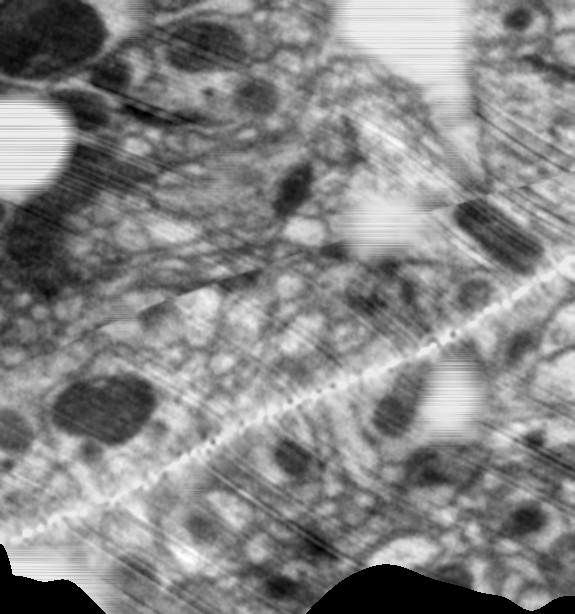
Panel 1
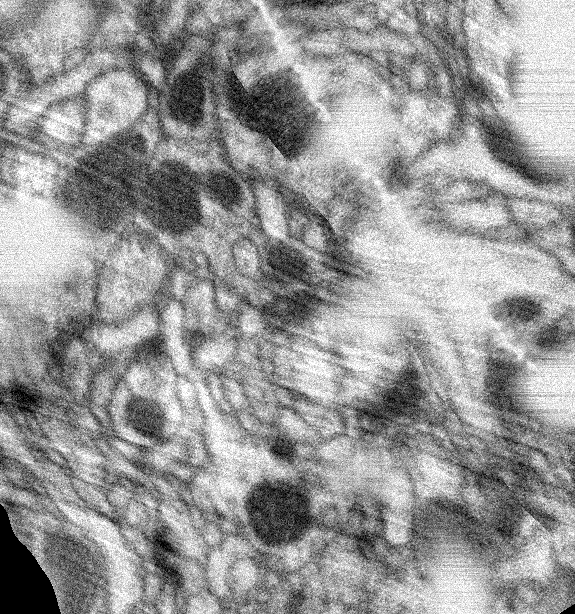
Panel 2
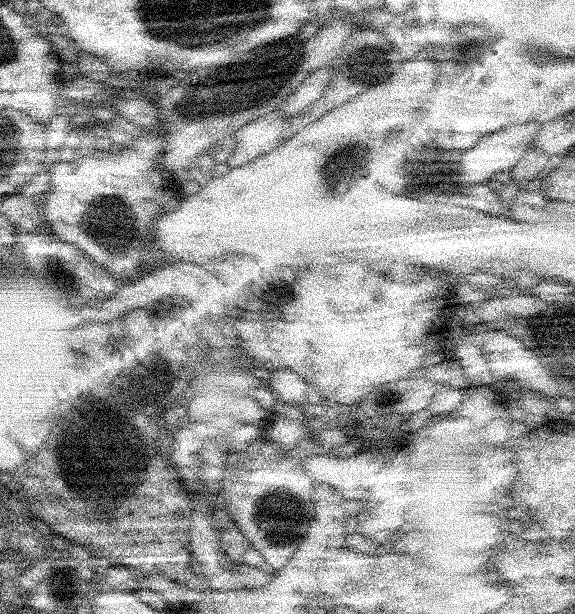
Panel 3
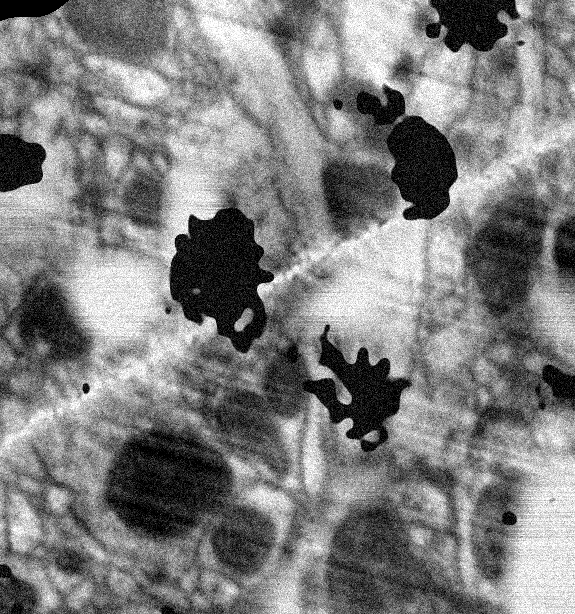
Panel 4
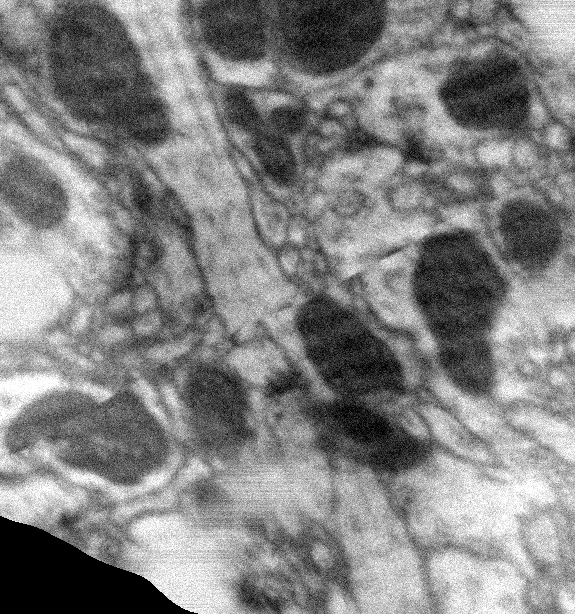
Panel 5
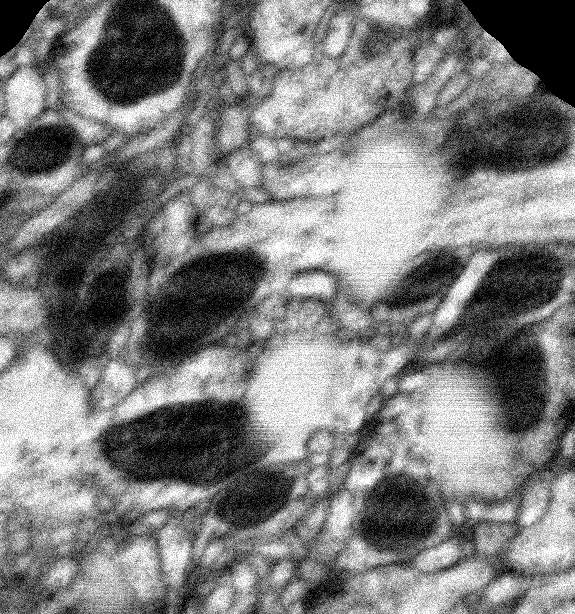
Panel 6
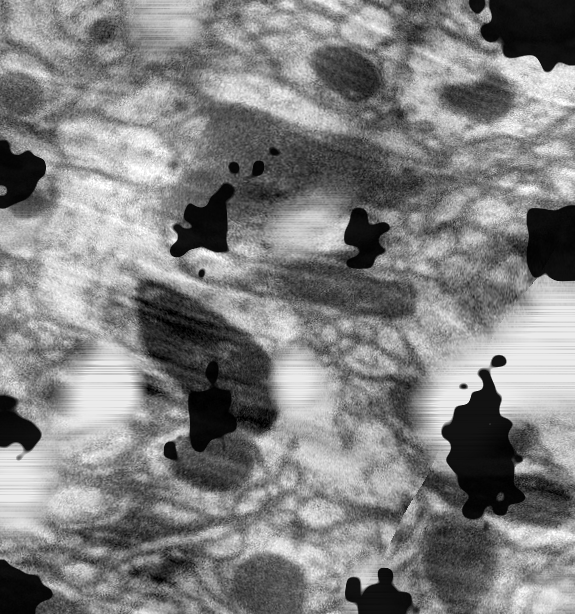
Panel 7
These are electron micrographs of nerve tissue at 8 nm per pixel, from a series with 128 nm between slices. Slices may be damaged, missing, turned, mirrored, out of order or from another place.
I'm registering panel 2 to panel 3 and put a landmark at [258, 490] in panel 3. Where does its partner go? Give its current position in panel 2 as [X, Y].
[148, 377]

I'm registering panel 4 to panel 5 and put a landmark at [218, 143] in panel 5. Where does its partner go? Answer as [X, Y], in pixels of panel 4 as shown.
[326, 452]

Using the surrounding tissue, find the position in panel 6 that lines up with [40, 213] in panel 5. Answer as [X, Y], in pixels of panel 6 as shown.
[360, 44]

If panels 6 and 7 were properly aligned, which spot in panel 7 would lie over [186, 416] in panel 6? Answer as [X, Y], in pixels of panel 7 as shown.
[238, 342]

